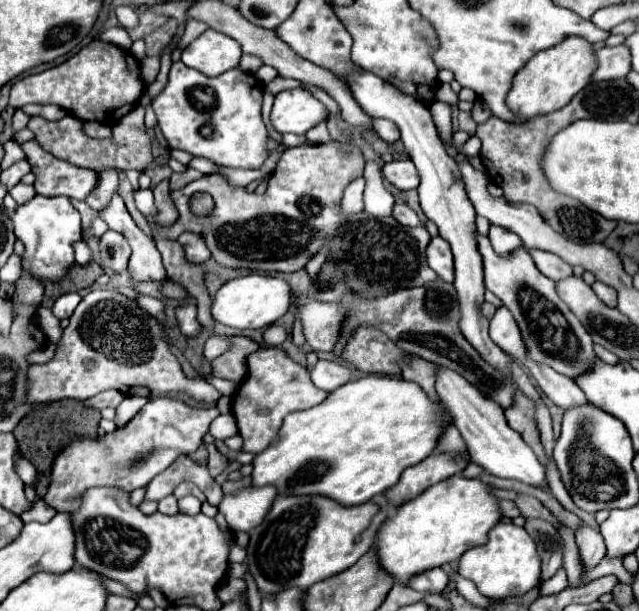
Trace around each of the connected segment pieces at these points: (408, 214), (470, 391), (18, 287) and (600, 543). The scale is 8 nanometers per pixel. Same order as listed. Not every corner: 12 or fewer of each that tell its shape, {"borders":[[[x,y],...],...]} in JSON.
{"borders":[[[396,204],[392,216],[402,226],[420,224],[416,212]],[[440,368],[436,390],[488,474],[546,484],[498,402]],[[30,274],[15,283],[12,300],[39,306],[44,283]],[[586,522],[576,530],[586,570],[606,554],[600,530]]]}

